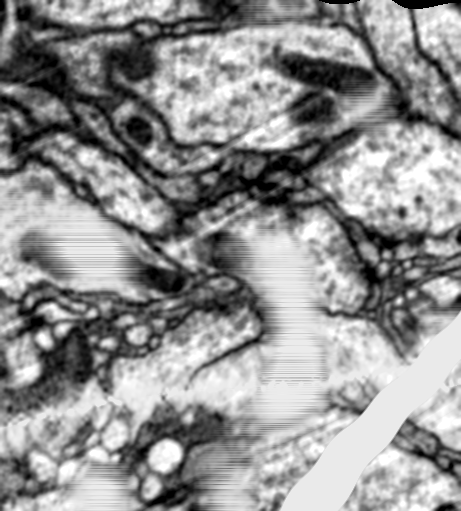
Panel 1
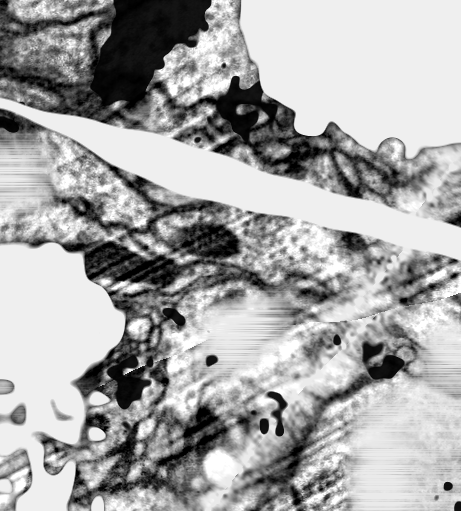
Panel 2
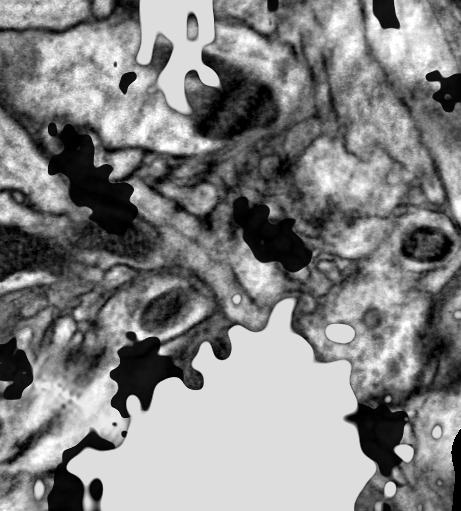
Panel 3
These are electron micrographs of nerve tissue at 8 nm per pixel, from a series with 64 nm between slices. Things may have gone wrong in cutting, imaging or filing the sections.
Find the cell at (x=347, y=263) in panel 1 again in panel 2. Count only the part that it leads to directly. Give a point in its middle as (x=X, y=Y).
(x=298, y=233)

